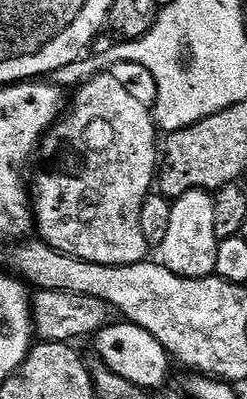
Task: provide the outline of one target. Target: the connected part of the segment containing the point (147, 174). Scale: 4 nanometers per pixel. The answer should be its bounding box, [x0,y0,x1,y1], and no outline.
[33,74,161,266]

